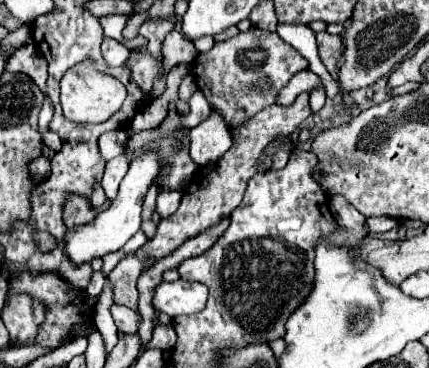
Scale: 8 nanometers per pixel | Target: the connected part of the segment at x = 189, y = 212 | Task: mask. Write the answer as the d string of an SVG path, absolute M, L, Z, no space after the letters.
M301 92L297 96L297 100L291 106L287 106L287 108L283 108L283 106L267 106L261 112L257 112L253 118L245 120L241 126L231 128L233 146L217 162L201 166L195 172L195 176L191 180L191 186L185 190L185 194L181 198L179 210L171 218L163 220L163 224L157 226L157 234L153 236L151 242L147 242L145 246L141 246L133 254L127 254L111 270L109 280L115 284L115 288L113 288L115 296L137 296L137 278L141 274L143 260L149 254L155 256L157 260L161 260L163 256L167 256L175 248L179 248L187 238L193 238L199 232L215 226L223 216L229 216L229 212L237 208L237 204L243 200L243 194L245 194L249 178L253 178L257 174L257 160L265 152L265 148L269 144L273 144L275 140L279 140L279 138L291 136L297 130L297 126L311 114L309 94L311 92Z

